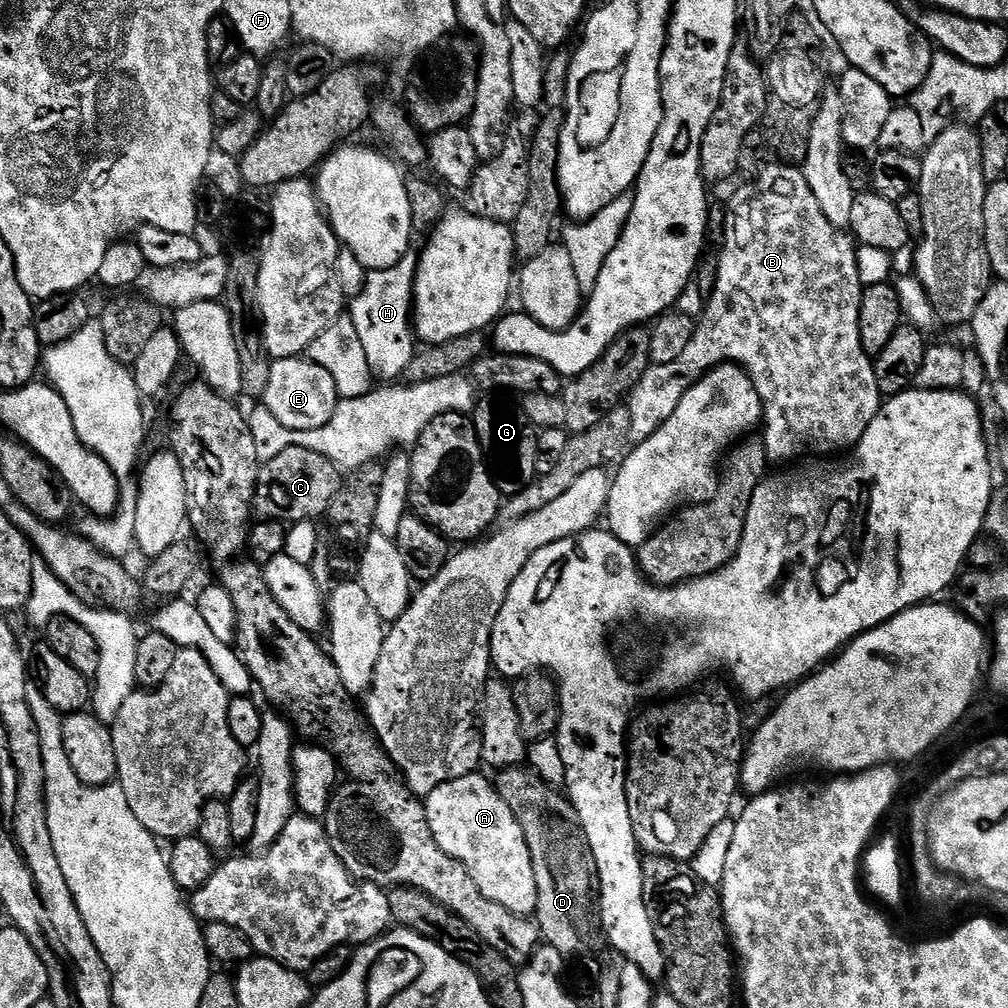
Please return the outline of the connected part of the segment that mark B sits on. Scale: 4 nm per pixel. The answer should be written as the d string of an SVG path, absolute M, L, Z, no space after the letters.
M769 163L768 167L762 170L758 179L741 183L741 188L733 194L732 205L728 208L728 221L724 224L724 249L720 252L717 284L714 286L713 296L703 305L704 317L699 317L693 338L687 343L686 350L674 362L649 366L646 374L642 374L638 386L634 386L631 396L626 401L626 407L630 414L630 434L633 441L639 442L655 434L667 422L670 414L674 414L674 410L678 409L678 402L682 400L688 390L693 388L713 368L717 368L719 364L727 363L739 364L754 382L754 388L758 390L758 398L764 404L762 439L768 448L769 461L796 462L801 458L824 458L829 454L847 453L856 447L862 434L866 434L866 426L870 426L870 422L874 422L882 403L882 397L878 390L878 378L873 357L866 354L866 350L862 346L862 334L858 330L862 285L859 278L858 258L856 257L857 241L845 229L835 228L830 222L830 218L826 218L826 214L822 214L822 206L818 206L818 198L814 198L814 190L810 188L810 182L806 182L803 171L795 163L779 163Z

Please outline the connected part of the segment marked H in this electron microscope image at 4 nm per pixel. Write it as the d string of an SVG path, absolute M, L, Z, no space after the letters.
M409 252L386 270L369 271L364 277L364 288L350 300L350 315L358 329L358 339L366 349L373 377L380 382L399 381L414 355L412 291L416 285L417 259L415 253Z

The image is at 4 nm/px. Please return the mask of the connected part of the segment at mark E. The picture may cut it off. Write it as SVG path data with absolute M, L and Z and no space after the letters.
M291 356L285 360L272 360L269 366L270 378L262 397L263 407L278 418L282 426L295 432L318 430L318 426L326 426L330 418L334 418L334 410L338 403L334 378L322 366L313 360Z

